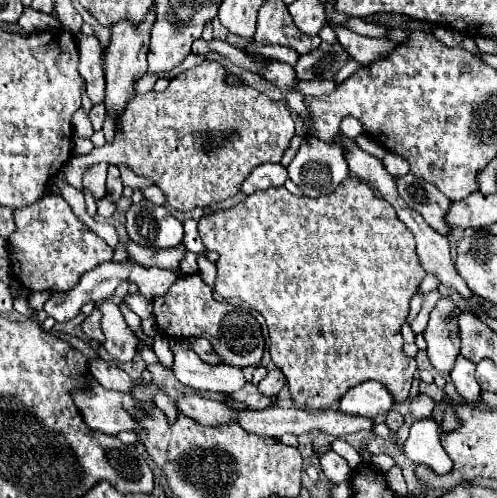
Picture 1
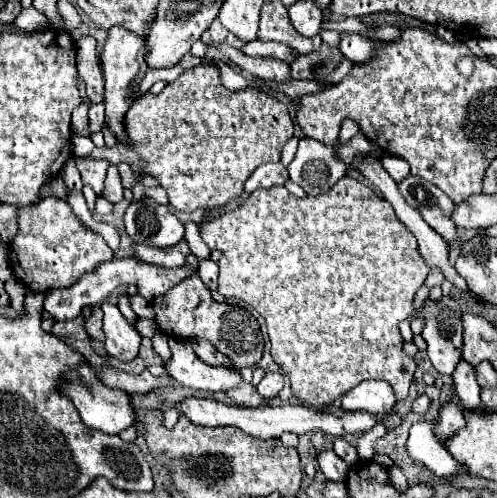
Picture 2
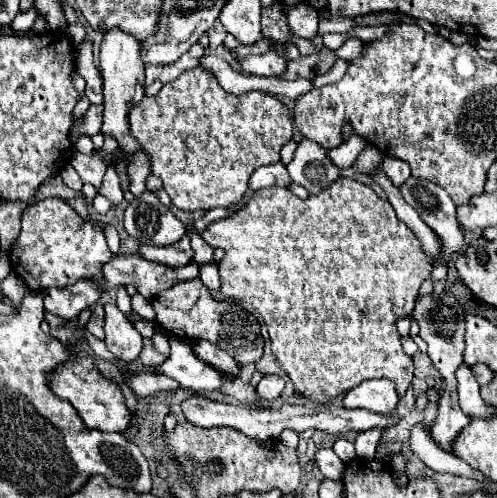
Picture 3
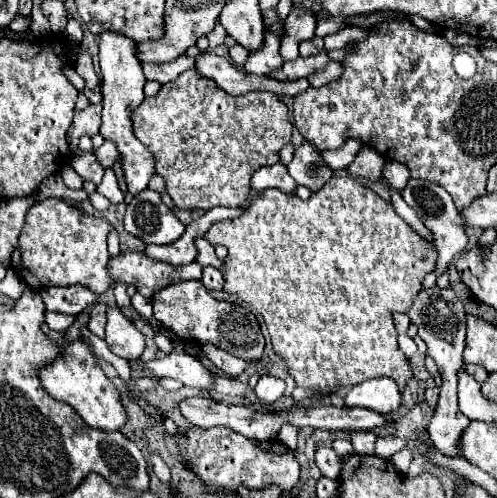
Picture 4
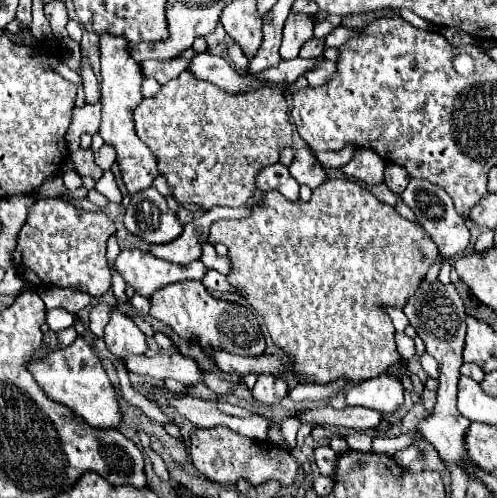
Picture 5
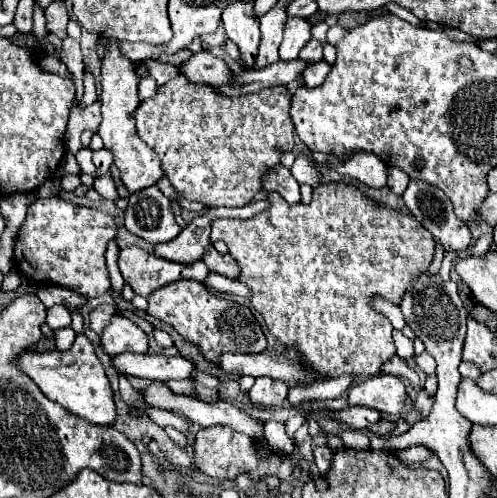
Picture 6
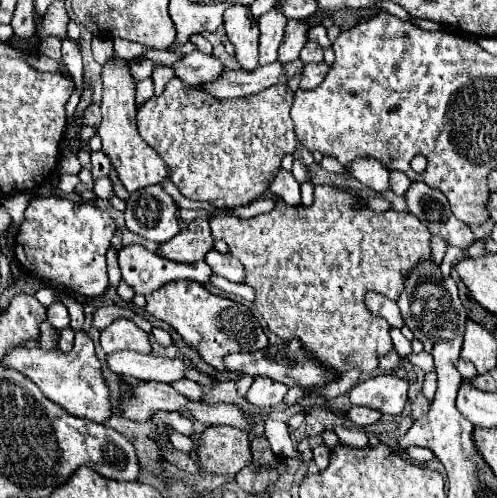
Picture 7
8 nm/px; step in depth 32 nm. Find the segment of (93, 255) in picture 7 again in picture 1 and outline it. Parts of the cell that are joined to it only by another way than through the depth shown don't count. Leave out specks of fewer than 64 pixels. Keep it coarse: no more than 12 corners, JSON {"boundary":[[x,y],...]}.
{"boundary":[[46,194],[14,210],[12,274],[74,288],[114,250]]}

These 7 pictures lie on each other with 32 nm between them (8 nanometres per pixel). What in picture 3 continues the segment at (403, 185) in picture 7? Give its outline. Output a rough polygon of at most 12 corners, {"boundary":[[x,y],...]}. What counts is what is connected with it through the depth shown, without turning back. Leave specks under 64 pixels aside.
{"boundary":[[384,158],[382,170],[400,188],[410,178],[402,160]]}

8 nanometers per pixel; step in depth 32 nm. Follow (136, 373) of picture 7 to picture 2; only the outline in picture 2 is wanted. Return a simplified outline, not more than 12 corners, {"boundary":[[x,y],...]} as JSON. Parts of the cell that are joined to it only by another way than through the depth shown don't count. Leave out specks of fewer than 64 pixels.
{"boundary":[[174,338],[166,372],[182,386],[226,392],[236,370],[204,364],[190,340]]}

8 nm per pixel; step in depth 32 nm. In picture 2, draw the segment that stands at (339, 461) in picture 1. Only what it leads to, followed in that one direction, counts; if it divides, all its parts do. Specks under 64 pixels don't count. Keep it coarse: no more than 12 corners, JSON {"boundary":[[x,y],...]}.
{"boundary":[[334,450],[318,452],[318,468],[328,480],[344,482],[348,464]]}

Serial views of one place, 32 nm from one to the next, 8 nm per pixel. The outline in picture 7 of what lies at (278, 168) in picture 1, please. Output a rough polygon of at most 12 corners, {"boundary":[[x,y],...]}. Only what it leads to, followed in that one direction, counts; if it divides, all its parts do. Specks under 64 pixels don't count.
{"boundary":[[280,170],[270,194],[288,206],[300,204],[300,184]]}

